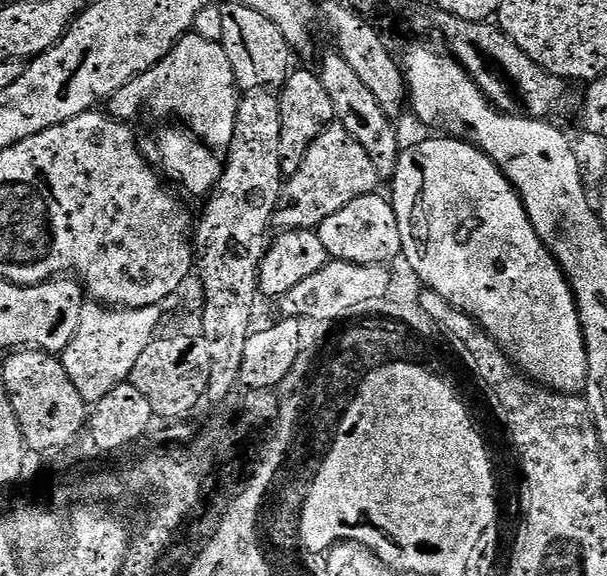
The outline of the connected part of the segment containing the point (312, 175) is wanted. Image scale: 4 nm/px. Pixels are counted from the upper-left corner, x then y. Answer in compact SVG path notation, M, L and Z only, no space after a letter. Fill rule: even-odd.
M332 123L311 144L309 151L305 151L301 167L286 178L285 204L276 212L274 224L280 230L318 230L319 224L333 215L333 211L339 211L345 203L353 203L353 199L376 192L380 185L377 170L365 148L342 125Z

